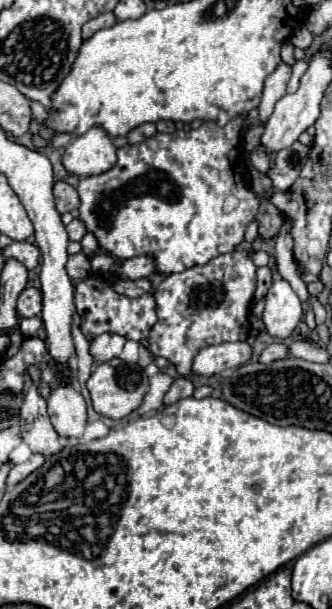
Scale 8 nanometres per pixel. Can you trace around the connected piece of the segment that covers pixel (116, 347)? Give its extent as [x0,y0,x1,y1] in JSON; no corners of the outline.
[90,332,126,362]

